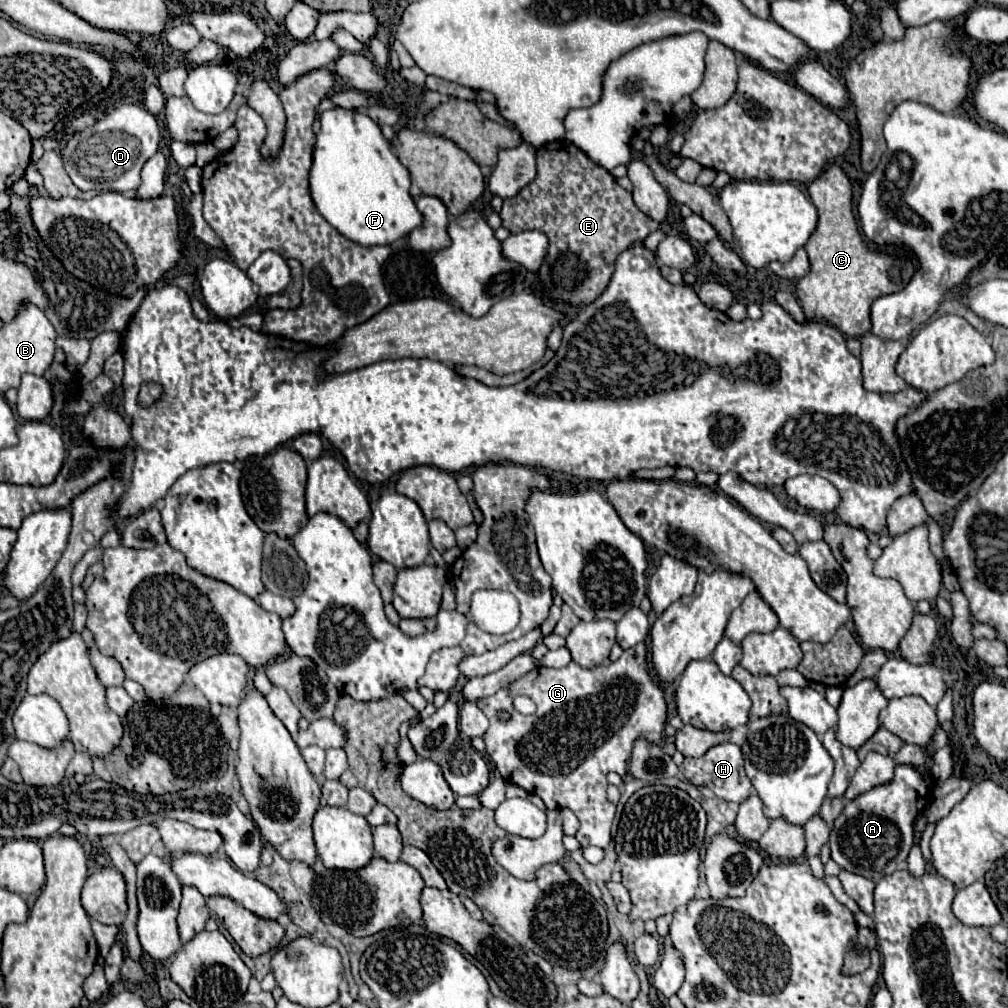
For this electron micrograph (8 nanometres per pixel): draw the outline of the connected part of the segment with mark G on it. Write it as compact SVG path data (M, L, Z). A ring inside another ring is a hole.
M640 642L638 646L624 650L624 654L610 666L598 666L594 670L580 668L576 662L570 662L560 670L536 666L512 686L498 690L494 696L482 698L478 708L490 720L490 728L482 738L486 742L486 752L494 760L500 776L506 782L524 788L528 794L538 794L548 808L570 808L580 820L580 830L576 832L580 844L606 848L612 840L610 826L616 812L616 806L606 798L606 776L608 772L616 772L620 776L626 774L626 762L632 756L632 746L636 740L648 738L648 742L662 744L662 732L666 724L664 690L650 680L646 670L646 644ZM520 694L528 696L536 704L536 712L532 716L524 716L514 710L512 698ZM498 710L508 710L512 720L506 724L498 722Z

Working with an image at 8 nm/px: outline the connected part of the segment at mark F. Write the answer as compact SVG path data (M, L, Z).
M336 106L320 114L322 128L316 136L314 160L310 168L310 192L318 212L348 240L362 246L392 244L398 238L404 238L410 230L422 224L422 214L416 210L414 200L410 198L410 174L394 156L388 140L384 138L380 126L364 112Z

